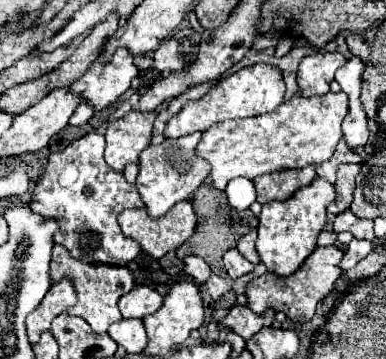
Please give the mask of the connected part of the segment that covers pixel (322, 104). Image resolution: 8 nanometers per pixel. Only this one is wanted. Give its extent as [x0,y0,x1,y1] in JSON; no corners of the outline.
[198,90,348,190]

